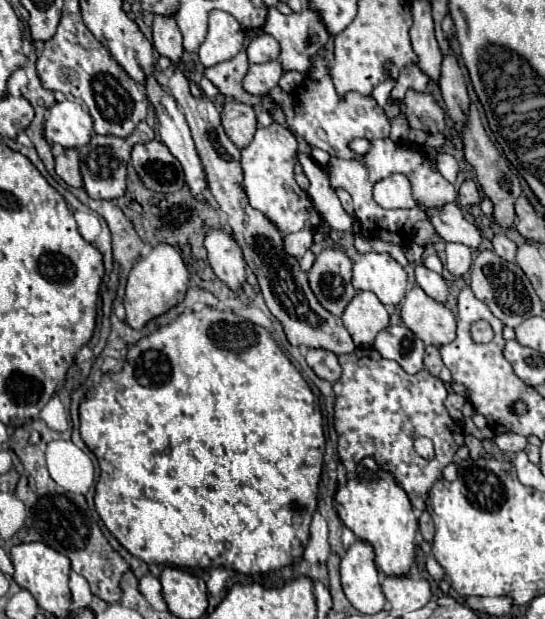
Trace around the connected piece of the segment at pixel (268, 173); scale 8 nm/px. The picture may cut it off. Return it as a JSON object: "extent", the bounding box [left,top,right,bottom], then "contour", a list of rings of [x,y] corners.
{"extent":[241,122,321,232],"contour":[[[273,122],[269,128],[259,126],[255,138],[247,148],[241,150],[241,168],[245,172],[243,188],[247,192],[249,204],[263,212],[271,222],[277,224],[281,232],[299,232],[299,230],[315,230],[321,226],[321,216],[309,200],[307,192],[303,192],[293,174],[293,156],[297,152],[297,142],[291,130]]]}

